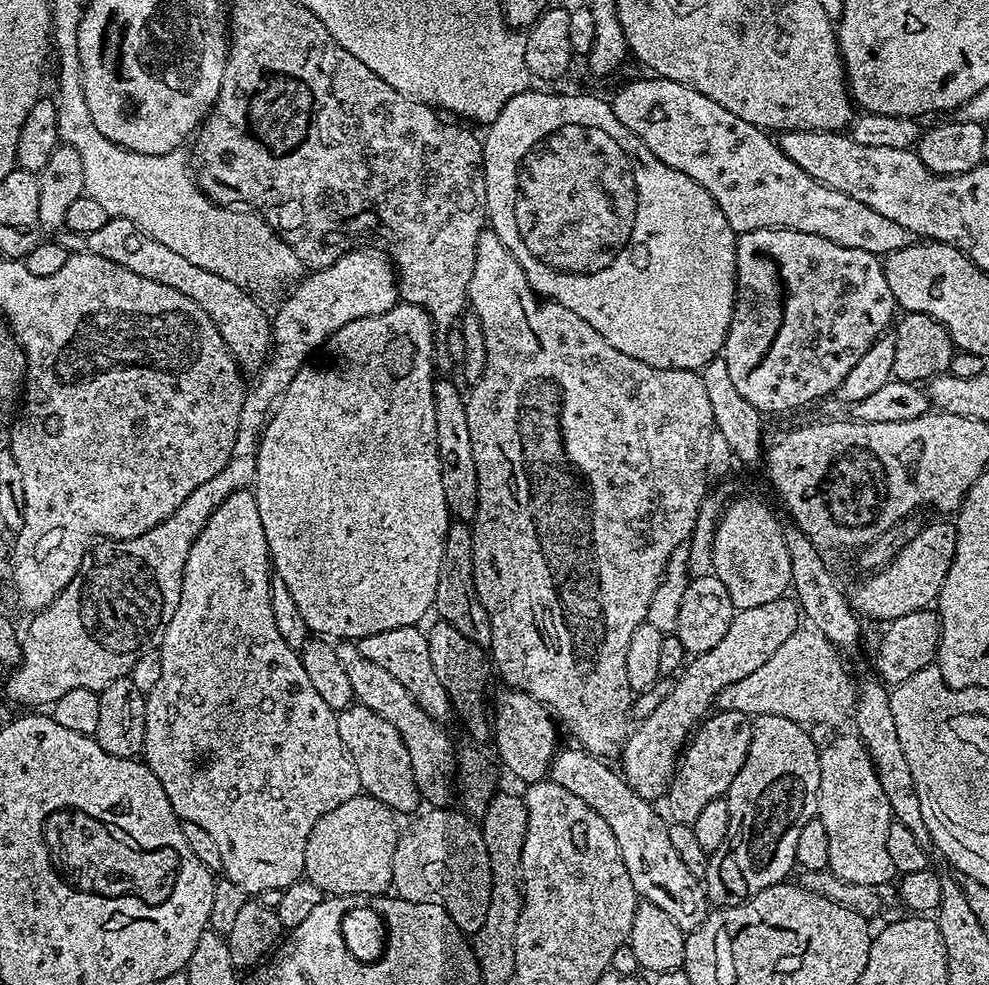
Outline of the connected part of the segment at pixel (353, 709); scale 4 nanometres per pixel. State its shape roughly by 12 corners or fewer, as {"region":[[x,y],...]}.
{"region":[[355,702],[336,713],[361,789],[397,814],[422,804],[398,730]]}

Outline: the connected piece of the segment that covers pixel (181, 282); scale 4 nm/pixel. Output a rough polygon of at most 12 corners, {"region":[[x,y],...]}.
{"region":[[113,216],[61,231],[98,254],[198,302],[243,371],[271,355],[271,319],[251,293]]}

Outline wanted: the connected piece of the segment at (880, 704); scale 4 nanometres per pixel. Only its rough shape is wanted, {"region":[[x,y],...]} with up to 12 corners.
{"region":[[856,686],[855,735],[870,754],[895,823],[936,852],[922,818],[890,692]]}

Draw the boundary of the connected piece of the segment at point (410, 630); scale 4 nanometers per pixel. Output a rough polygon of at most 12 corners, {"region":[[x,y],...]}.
{"region":[[423,627],[358,641],[433,720],[452,712]]}

